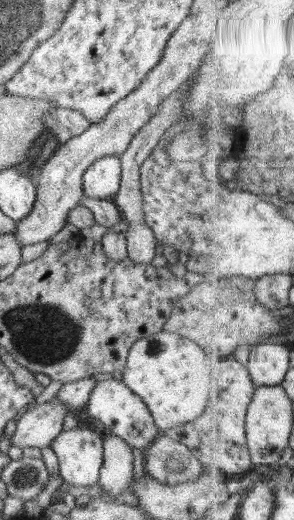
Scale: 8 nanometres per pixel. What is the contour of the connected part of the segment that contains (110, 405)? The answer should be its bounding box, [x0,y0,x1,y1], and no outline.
[87,378,162,453]

